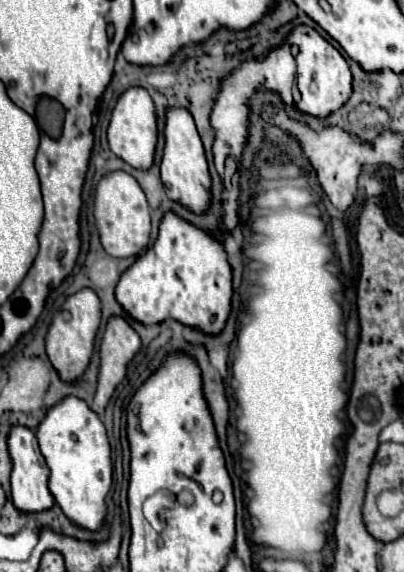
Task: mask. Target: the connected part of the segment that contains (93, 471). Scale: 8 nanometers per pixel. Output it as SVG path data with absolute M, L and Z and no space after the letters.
M66 396L38 424L38 444L50 468L48 488L64 514L78 526L98 530L106 516L104 498L112 484L112 460L106 428L98 414L80 398Z

